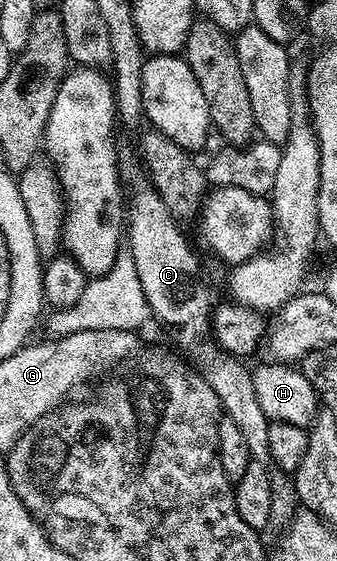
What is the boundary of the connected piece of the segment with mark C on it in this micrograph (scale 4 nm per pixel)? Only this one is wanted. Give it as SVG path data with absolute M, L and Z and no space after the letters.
M144 185L130 196L127 215L127 246L129 254L134 259L137 267L137 275L141 280L142 291L145 293L148 310L165 325L179 329L177 335L178 343L185 349L191 351L196 361L203 366L199 369L203 380L210 385L210 388L217 393L220 408L224 414L236 422L242 435L245 438L245 445L249 446L249 453L252 462L265 464L268 467L273 465L272 453L269 451L269 423L270 420L265 417L261 410L261 405L257 402L257 395L254 392L252 372L242 364L240 358L232 355L230 352L220 351L220 348L208 337L213 325L213 302L205 284L201 281L201 267L199 261L189 245L186 237L183 235L176 219L176 216L165 205L160 195L156 193L154 187Z

